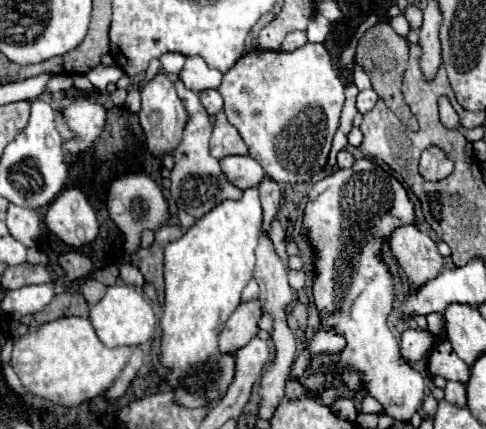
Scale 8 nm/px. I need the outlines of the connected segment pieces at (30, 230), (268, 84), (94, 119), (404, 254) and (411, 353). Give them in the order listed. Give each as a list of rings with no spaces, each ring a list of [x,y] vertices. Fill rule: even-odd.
[[[10,205],[6,219],[10,235],[26,247],[34,247],[38,241],[38,215],[36,211],[28,211],[24,207]]]
[[[306,43],[292,53],[254,49],[240,57],[236,65],[224,75],[218,87],[224,99],[228,121],[238,129],[242,139],[266,175],[278,183],[304,183],[312,181],[328,161],[332,137],[338,129],[340,111],[344,105],[344,83],[340,81],[338,67],[324,43]]]
[[[78,97],[64,111],[64,121],[68,129],[74,133],[70,141],[62,143],[62,151],[66,155],[76,155],[86,151],[102,133],[106,123],[106,109],[98,101]]]
[[[402,225],[394,229],[388,243],[408,281],[416,289],[426,285],[442,271],[444,257],[438,253],[436,243],[428,235],[420,233],[414,225]]]
[[[404,329],[400,339],[400,355],[406,363],[416,363],[424,355],[432,351],[432,347],[438,343],[440,335],[432,333],[430,329]]]

